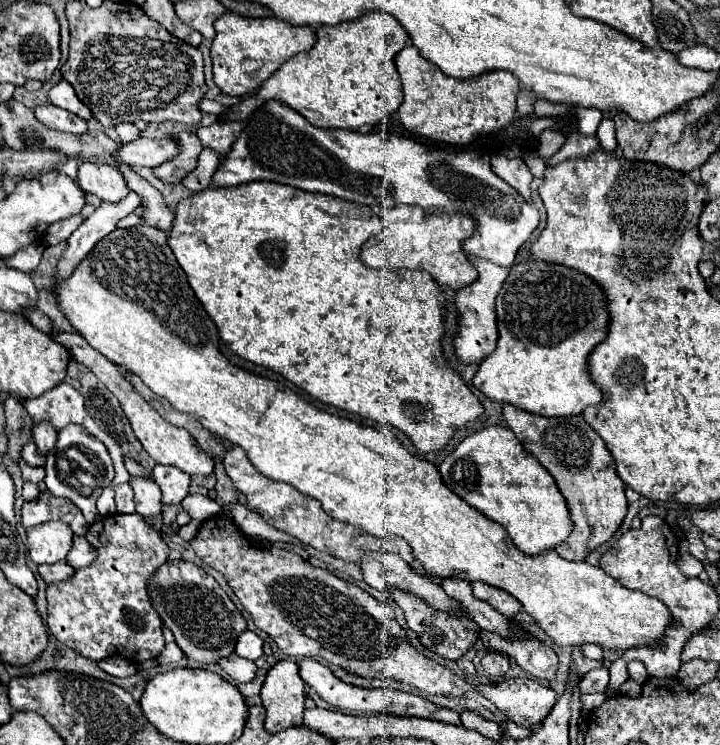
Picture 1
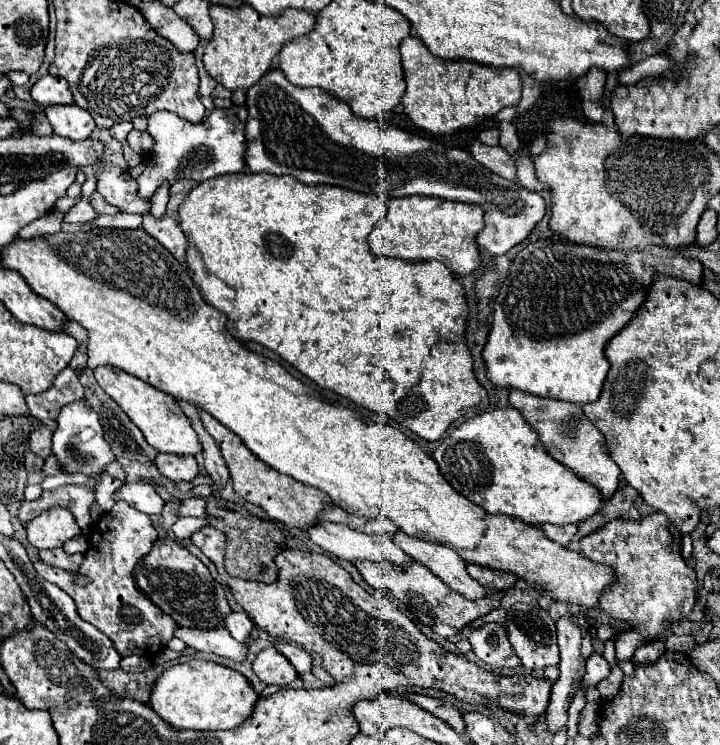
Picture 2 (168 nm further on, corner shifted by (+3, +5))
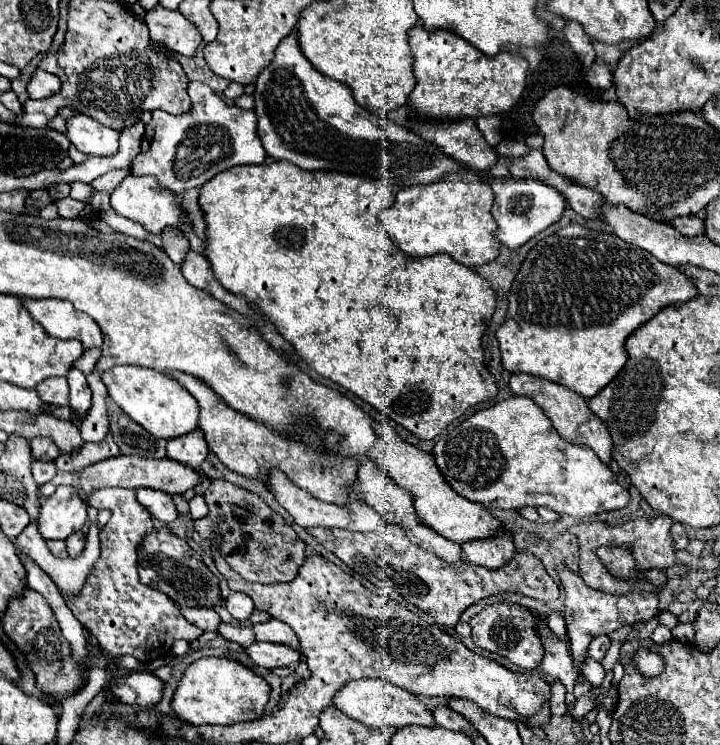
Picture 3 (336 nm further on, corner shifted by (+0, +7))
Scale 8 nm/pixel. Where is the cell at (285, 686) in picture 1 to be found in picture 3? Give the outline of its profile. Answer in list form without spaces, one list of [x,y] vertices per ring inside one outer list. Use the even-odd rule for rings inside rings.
[[[256,641],[244,649],[244,653],[252,659],[254,665],[260,667],[288,667],[296,661],[300,661],[300,653],[296,649],[290,649],[288,645],[274,645],[268,641]]]

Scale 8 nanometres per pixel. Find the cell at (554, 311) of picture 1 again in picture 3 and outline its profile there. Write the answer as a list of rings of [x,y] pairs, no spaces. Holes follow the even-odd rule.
[[[566,225],[562,229],[558,229],[554,235],[538,241],[528,257],[524,259],[514,283],[512,283],[512,291],[510,291],[510,307],[508,307],[508,315],[506,315],[506,321],[502,325],[502,329],[498,329],[496,337],[498,337],[498,343],[500,343],[500,351],[502,351],[502,365],[506,371],[510,373],[518,373],[518,371],[524,371],[524,373],[530,373],[530,375],[538,375],[542,379],[550,379],[554,383],[560,383],[576,393],[580,393],[582,397],[590,399],[594,397],[600,389],[604,389],[616,375],[618,371],[626,365],[628,361],[628,353],[626,353],[626,339],[632,331],[636,331],[640,325],[644,325],[646,321],[650,321],[658,311],[662,311],[664,307],[668,307],[670,303],[682,303],[682,301],[688,301],[692,299],[694,295],[698,295],[694,283],[682,275],[676,267],[672,265],[666,265],[662,261],[658,261],[656,257],[650,257],[650,253],[634,247],[634,245],[626,245],[626,241],[618,239],[610,227],[596,227],[596,229],[590,229],[590,227],[584,227],[584,225]]]

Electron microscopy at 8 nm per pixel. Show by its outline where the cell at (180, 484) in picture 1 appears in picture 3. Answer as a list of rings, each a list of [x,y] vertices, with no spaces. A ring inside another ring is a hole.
[[[194,429],[194,433],[188,433],[188,437],[174,437],[174,441],[168,441],[168,457],[176,459],[184,465],[190,465],[198,469],[202,461],[208,457],[210,449],[206,445],[202,429]]]

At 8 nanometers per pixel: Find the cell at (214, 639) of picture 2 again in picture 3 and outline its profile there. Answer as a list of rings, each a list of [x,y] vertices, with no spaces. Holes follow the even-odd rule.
[[[190,607],[190,609],[182,609],[182,615],[196,627],[204,629],[204,631],[216,631],[220,625],[220,615],[214,609],[198,609],[198,607]]]

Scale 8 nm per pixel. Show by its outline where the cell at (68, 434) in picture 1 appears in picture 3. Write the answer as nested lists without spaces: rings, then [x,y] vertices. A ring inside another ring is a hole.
[[[72,367],[68,371],[66,379],[68,379],[68,385],[70,385],[70,407],[74,409],[78,419],[82,419],[92,405],[92,391],[86,383],[86,375]]]

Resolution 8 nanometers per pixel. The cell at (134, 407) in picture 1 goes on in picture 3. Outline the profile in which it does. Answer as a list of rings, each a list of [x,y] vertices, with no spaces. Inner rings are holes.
[[[122,365],[102,373],[102,383],[106,385],[112,401],[154,437],[174,439],[198,427],[198,403],[176,379],[166,373],[154,373],[154,369]]]

